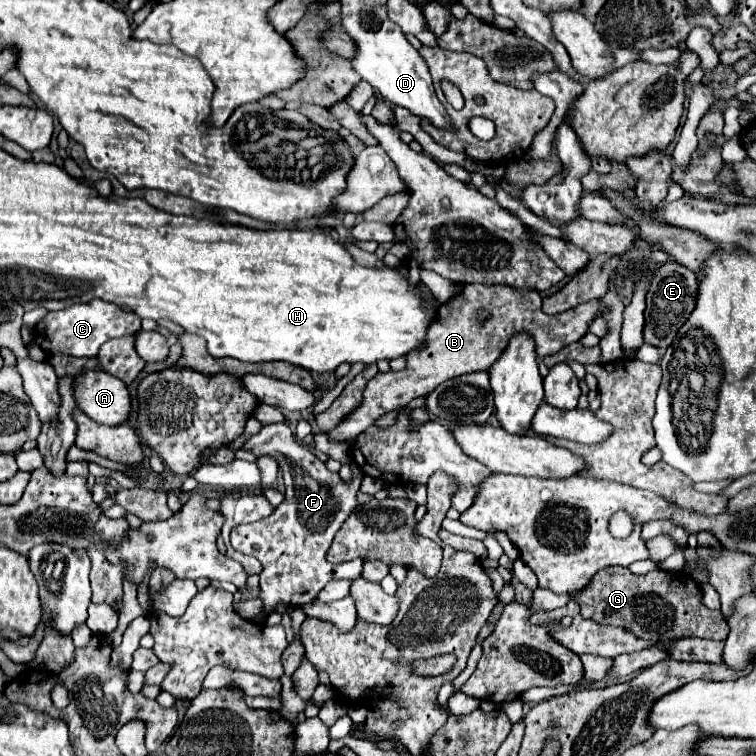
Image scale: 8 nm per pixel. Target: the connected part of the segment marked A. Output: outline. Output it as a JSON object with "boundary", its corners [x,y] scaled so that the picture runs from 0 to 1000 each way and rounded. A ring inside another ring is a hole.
{"boundary":[[[115,489],[110,497],[99,497],[99,529],[102,537],[126,558],[142,563],[168,561],[173,553],[173,524],[157,500]]]}

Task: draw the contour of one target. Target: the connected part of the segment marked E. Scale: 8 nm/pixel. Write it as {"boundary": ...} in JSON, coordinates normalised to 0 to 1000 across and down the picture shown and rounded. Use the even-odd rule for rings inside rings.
{"boundary":[[[882,347],[874,349],[872,357],[866,360],[858,386],[856,386],[856,407],[853,407],[853,452],[872,458],[872,460],[882,460],[888,458],[890,447],[896,444],[898,434],[909,426],[911,415],[919,407],[919,394],[922,394],[922,368],[919,362],[896,349],[896,347]]]}

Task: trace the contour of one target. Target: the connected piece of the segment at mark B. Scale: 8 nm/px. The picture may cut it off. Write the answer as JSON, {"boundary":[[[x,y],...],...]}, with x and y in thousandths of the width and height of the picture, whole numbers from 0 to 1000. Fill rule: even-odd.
{"boundary":[[[615,376],[604,392],[599,392],[594,399],[589,399],[581,407],[578,423],[570,429],[565,439],[567,455],[562,458],[562,463],[538,468],[536,489],[528,492],[515,489],[509,495],[501,492],[496,500],[491,500],[483,513],[483,529],[448,563],[443,563],[435,571],[435,577],[448,585],[472,579],[478,571],[493,563],[493,558],[501,550],[522,540],[538,537],[546,526],[567,521],[589,503],[623,492],[644,492],[665,468],[673,450],[687,439],[700,442],[708,452],[710,471],[721,474],[758,452],[766,452],[776,442],[779,429],[798,415],[800,415],[800,402],[795,397],[782,397],[766,402],[758,410],[726,418],[716,413],[716,389],[710,384],[689,384],[671,376]],[[634,407],[649,410],[649,421],[639,429],[628,423],[628,413]]]}

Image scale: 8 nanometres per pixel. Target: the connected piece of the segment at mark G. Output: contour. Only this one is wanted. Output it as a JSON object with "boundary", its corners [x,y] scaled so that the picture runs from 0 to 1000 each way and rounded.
{"boundary":[[[803,749],[782,765],[776,778],[761,783],[769,812],[792,825],[808,825],[837,836],[840,841],[861,849],[885,849],[893,844],[938,844],[959,847],[964,828],[951,807],[938,807],[927,796],[927,775],[909,757],[864,754],[840,762],[832,751]]]}

